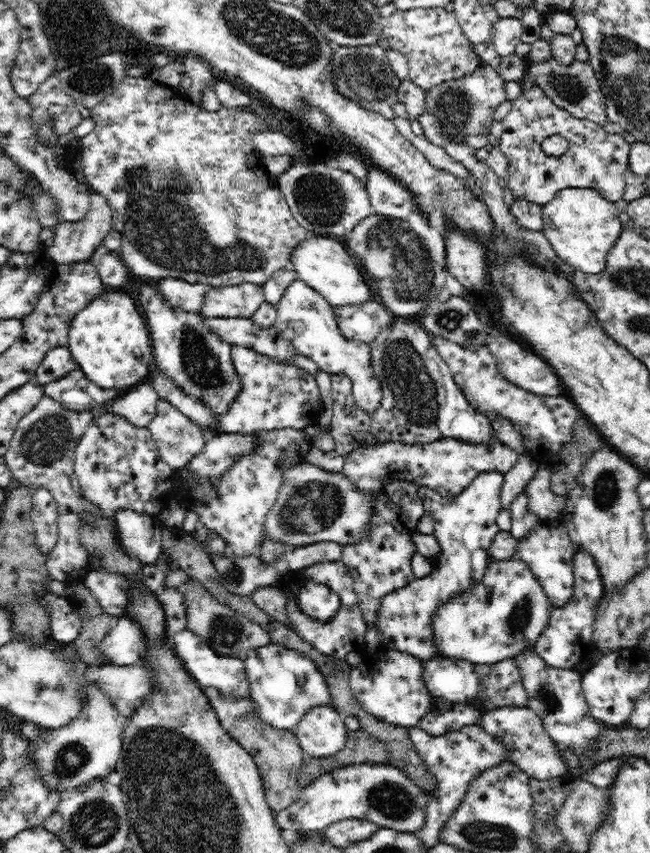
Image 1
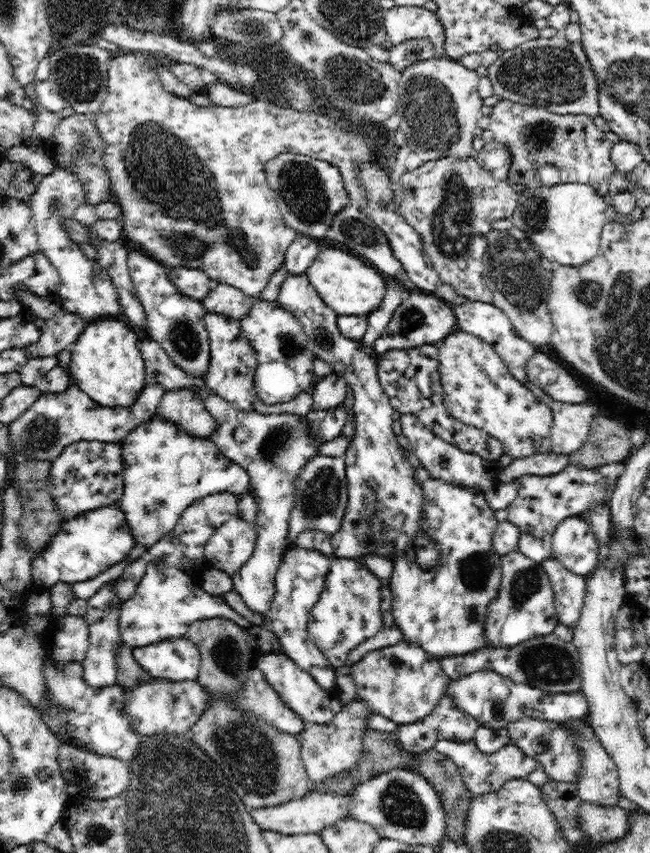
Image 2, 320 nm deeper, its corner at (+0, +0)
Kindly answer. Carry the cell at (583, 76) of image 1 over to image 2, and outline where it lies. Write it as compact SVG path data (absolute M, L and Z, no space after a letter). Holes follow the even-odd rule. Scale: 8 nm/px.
M564 35L537 38L525 42L502 56L488 68L487 78L492 83L493 94L518 104L546 109L558 114L599 115L599 90L584 47L570 42Z

